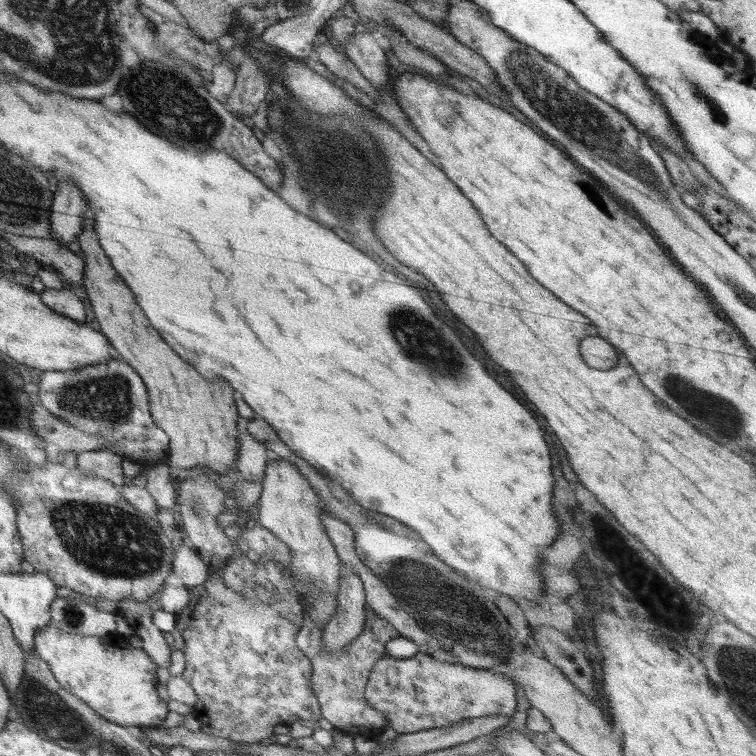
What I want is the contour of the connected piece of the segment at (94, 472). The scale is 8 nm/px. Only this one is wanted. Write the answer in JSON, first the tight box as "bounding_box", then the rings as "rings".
{"bounding_box":[77,448,124,489],"rings":[[[108,448],[77,453],[77,468],[84,474],[106,478],[119,489],[124,486],[122,461],[122,453]]]}

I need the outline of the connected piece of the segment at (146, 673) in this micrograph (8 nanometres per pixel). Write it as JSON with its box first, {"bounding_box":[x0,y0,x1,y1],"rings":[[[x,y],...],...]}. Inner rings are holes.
{"bounding_box":[34,627,168,727],"rings":[[[46,627],[34,634],[35,652],[46,661],[58,684],[70,694],[84,701],[92,710],[110,722],[128,726],[158,727],[168,714],[168,704],[163,701],[156,690],[158,679],[157,664],[140,647],[130,645],[127,638],[109,633],[105,638],[67,634],[55,627]]]}

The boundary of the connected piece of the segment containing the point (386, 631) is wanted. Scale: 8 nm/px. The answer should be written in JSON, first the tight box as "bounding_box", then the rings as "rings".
{"bounding_box":[295,608,401,736],"rings":[[[366,608],[362,633],[344,648],[333,652],[325,650],[323,637],[324,629],[316,627],[316,623],[304,613],[303,627],[296,635],[295,643],[311,662],[309,683],[321,706],[321,715],[334,727],[341,728],[352,736],[358,733],[365,735],[375,728],[386,727],[387,718],[366,702],[364,691],[371,668],[382,657],[387,656],[387,642],[401,637],[398,630],[374,611]]]}

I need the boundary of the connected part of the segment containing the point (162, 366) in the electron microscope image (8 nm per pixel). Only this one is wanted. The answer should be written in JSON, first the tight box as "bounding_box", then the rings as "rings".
{"bounding_box":[78,224,239,475],"rings":[[[93,224],[81,231],[78,243],[85,254],[83,285],[98,320],[99,332],[106,335],[110,345],[120,352],[121,361],[129,364],[148,389],[152,421],[169,436],[171,470],[207,466],[217,475],[228,474],[239,453],[236,422],[239,414],[232,399],[232,386],[224,379],[208,381],[202,378],[196,367],[186,363],[164,342],[138,306],[134,293],[112,268]]]}

